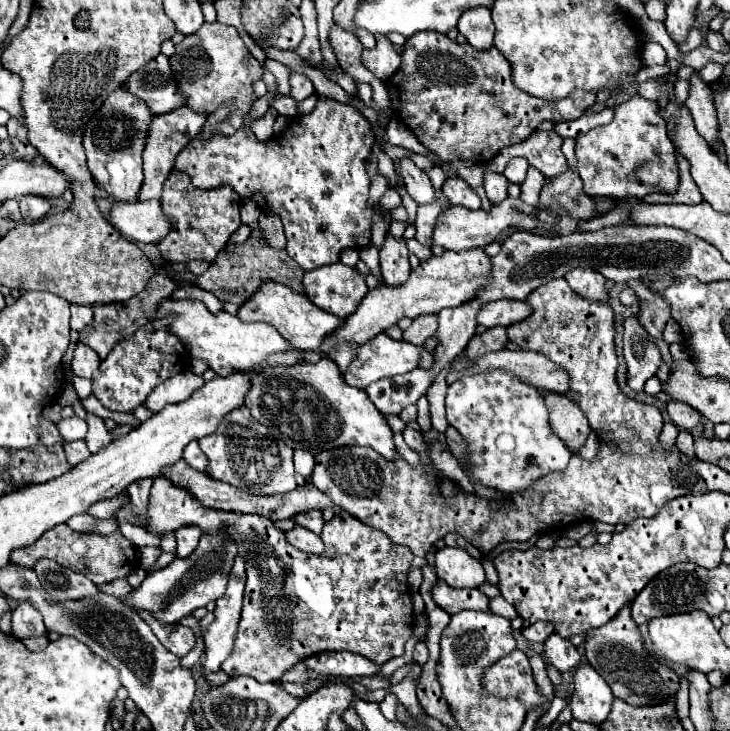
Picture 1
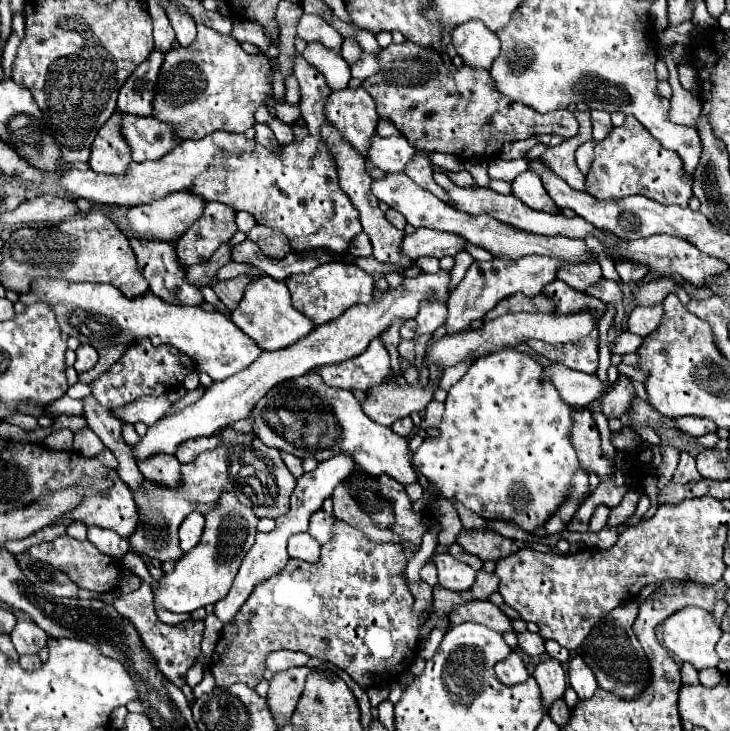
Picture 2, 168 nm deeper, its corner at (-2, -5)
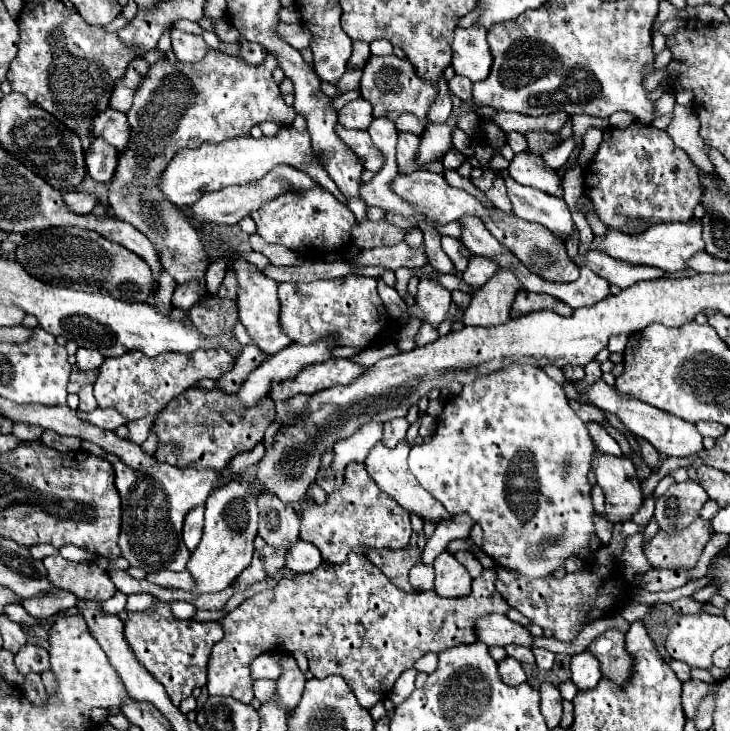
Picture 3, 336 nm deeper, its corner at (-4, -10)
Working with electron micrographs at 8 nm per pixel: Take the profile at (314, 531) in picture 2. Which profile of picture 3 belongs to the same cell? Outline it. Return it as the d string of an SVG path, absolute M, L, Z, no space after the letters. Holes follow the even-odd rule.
M351 462L345 468L343 486L327 494L325 504L315 504L313 500L305 502L299 520L301 540L315 544L327 564L343 564L349 552L365 554L373 548L399 550L405 548L411 538L409 512L401 510L387 494L381 494L373 478L367 474L367 468L357 462Z

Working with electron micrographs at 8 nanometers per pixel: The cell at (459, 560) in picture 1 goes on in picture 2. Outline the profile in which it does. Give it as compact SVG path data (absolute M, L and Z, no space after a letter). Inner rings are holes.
M449 553L435 555L433 561L435 561L435 567L439 571L439 585L441 587L461 593L461 591L471 589L471 585L475 583L477 571L473 567L469 567L467 563L457 561Z

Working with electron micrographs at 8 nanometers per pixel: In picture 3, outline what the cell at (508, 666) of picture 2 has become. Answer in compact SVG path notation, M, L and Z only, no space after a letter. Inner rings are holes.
M503 658L499 662L499 676L509 686L517 686L517 684L523 684L527 680L521 664L517 660L513 660L513 658Z

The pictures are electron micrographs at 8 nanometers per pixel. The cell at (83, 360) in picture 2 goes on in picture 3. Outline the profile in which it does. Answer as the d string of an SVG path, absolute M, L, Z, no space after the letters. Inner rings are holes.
M79 348L77 350L77 366L79 370L95 370L103 362L103 356L93 348Z

